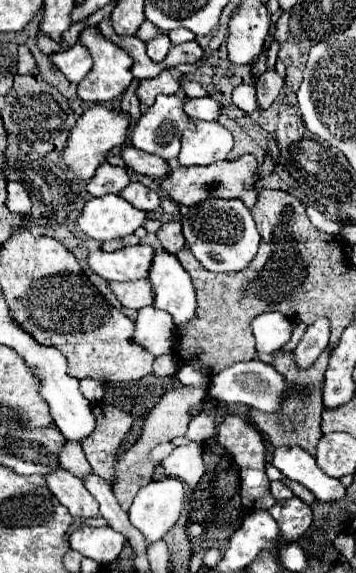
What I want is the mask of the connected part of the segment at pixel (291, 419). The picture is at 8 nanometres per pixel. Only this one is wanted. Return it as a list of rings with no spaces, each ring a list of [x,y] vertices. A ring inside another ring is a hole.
[[[329,348],[315,360],[313,366],[309,368],[297,368],[295,366],[295,358],[291,352],[285,350],[277,350],[275,354],[271,354],[271,366],[285,378],[285,384],[289,386],[289,392],[285,396],[285,400],[281,402],[281,410],[279,412],[259,412],[255,408],[249,408],[249,418],[253,420],[253,426],[257,432],[261,432],[273,446],[301,446],[303,450],[311,452],[315,456],[315,446],[317,440],[323,436],[321,432],[321,412],[323,412],[323,404],[321,404],[321,392],[323,392],[323,376],[327,370],[327,362],[329,362]]]

